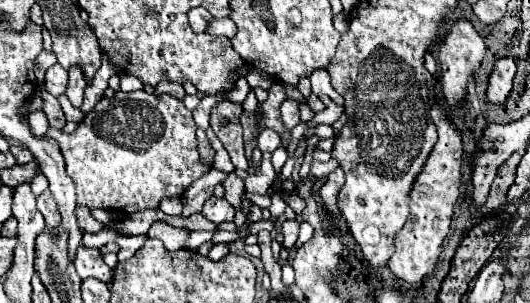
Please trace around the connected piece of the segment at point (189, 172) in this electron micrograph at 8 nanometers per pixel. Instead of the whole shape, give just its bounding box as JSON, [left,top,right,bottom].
[64,91,212,215]

